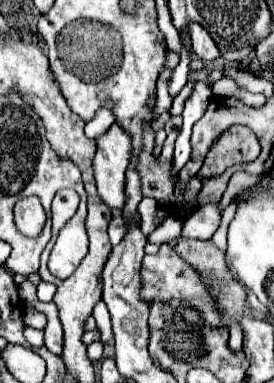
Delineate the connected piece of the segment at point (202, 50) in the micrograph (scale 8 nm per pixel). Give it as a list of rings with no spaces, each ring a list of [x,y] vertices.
[[[190,24],[190,40],[192,40],[192,50],[200,60],[216,60],[220,56],[218,46],[214,44],[212,36],[200,26],[200,24]]]

